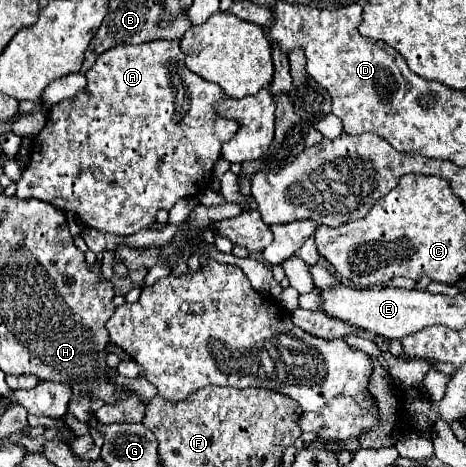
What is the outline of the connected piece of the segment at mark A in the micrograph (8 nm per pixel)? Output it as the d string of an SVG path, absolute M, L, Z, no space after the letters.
M152 40L140 46L116 46L110 48L108 52L100 54L98 60L94 62L94 66L88 70L88 86L76 94L70 100L64 100L56 106L52 106L48 110L48 122L42 128L42 132L32 140L30 146L30 164L26 166L22 180L16 184L16 196L18 198L40 198L44 202L50 202L54 206L58 206L60 210L72 210L82 218L82 224L86 228L94 228L100 232L110 232L110 234L120 234L120 236L130 236L136 234L138 230L144 228L152 228L152 224L156 224L156 214L160 210L170 210L180 198L186 196L196 196L210 187L212 178L212 166L216 164L216 160L220 158L220 148L224 142L232 140L232 136L236 134L236 128L240 128L240 122L218 116L218 104L224 102L228 96L224 94L224 90L220 90L216 84L210 84L206 80L202 80L200 76L192 74L186 64L184 64L184 52L180 48L178 42L168 42L168 40Z

